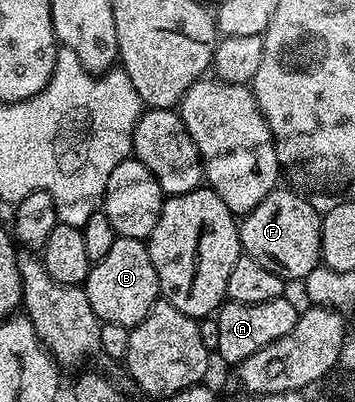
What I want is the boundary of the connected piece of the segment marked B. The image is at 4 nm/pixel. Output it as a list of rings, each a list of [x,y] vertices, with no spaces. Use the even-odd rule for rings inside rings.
[[[115,235],[108,254],[91,263],[84,287],[102,324],[135,328],[160,300],[156,266],[152,266],[147,241]]]

